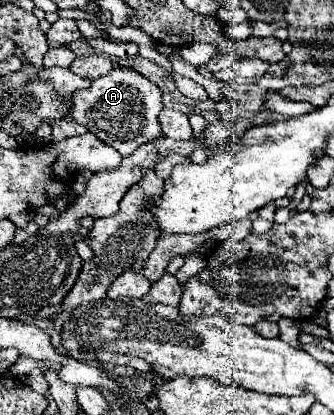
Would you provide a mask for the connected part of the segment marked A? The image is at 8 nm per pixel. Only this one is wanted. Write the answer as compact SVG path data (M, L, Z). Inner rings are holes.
M118 66L106 76L92 80L88 90L74 94L72 118L74 122L86 126L104 144L118 150L122 156L130 156L138 146L160 138L158 114L162 110L162 90L158 90L140 72L128 66Z

